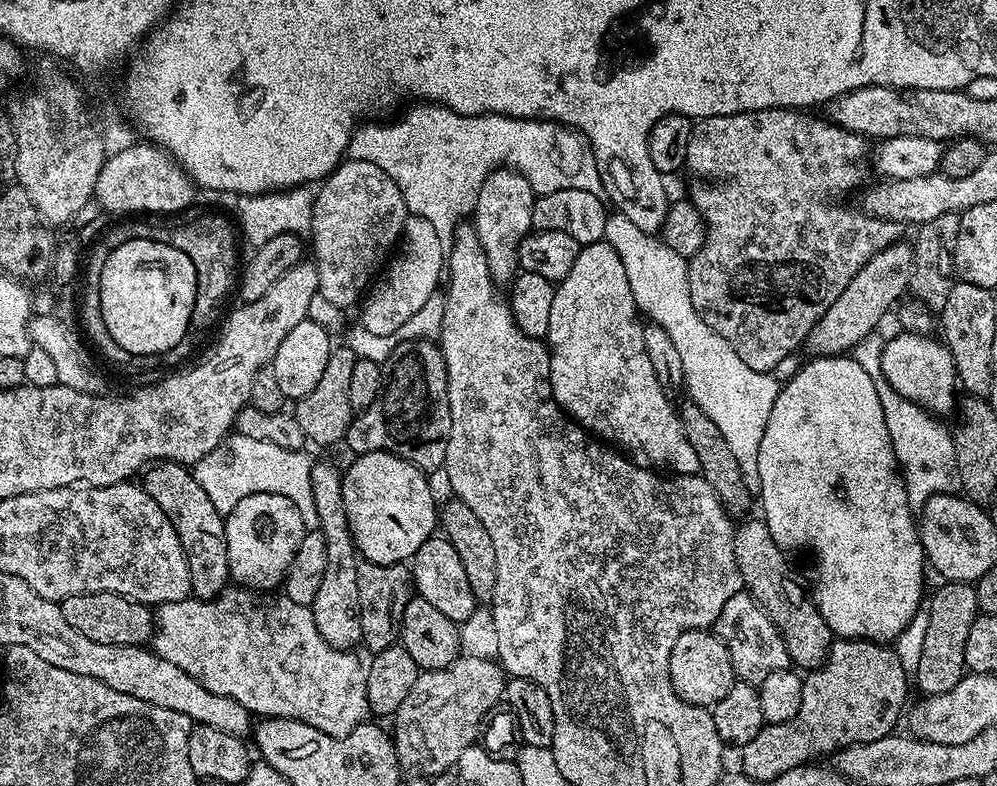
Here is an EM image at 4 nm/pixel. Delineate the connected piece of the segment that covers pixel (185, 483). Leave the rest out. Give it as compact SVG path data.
M157 462L151 465L143 473L142 487L150 498L154 498L154 502L158 502L158 506L162 506L162 514L170 518L178 534L178 542L182 542L186 566L190 570L191 595L198 600L213 600L230 584L225 517L214 510L214 502L210 502L206 490L198 486L195 475L183 464Z

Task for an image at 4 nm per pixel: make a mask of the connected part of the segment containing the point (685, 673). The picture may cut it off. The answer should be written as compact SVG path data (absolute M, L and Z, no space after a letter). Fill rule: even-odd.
M691 628L678 637L674 650L670 650L670 682L678 698L697 704L699 708L711 709L730 694L732 687L738 683L738 677L730 662L730 650L726 650L715 631Z

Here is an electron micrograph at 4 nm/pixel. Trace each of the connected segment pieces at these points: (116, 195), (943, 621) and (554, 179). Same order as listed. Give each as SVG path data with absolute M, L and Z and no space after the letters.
M134 142L126 150L111 153L105 159L102 170L98 174L95 203L101 204L108 212L132 212L128 214L148 214L144 212L180 212L192 200L194 185L184 173L183 168L164 151L151 142Z
M955 582L941 583L941 588L927 601L928 621L926 622L926 639L922 641L922 658L918 661L918 670L914 674L914 684L921 688L924 696L946 694L946 690L954 690L958 682L965 676L964 659L966 658L966 638L970 638L970 626L974 626L978 615L976 606L976 590L972 584Z
M420 102L412 107L416 108L410 109L405 114L404 120L396 120L393 124L376 124L380 122L361 123L356 131L352 133L352 141L348 144L347 155L353 160L374 162L374 166L378 166L378 170L386 170L386 174L390 174L390 178L394 178L398 190L402 190L402 198L406 202L409 213L418 218L426 218L426 222L432 223L434 230L438 230L438 238L442 238L442 246L445 250L451 249L452 239L456 237L458 225L465 223L476 208L478 190L482 190L482 182L486 182L489 174L495 172L497 168L513 168L515 172L522 173L530 182L530 186L537 196L554 194L554 190L586 190L595 196L600 196L604 191L602 178L598 174L598 162L594 158L592 147L588 145L587 138L581 132L577 132L575 128L568 127L567 124L558 124L554 120L519 120L513 116L463 116L454 110L444 107L442 104L433 104L431 102Z

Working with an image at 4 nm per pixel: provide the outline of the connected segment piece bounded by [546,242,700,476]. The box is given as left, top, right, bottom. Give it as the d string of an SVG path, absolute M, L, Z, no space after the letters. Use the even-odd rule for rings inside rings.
M606 242L583 245L578 258L574 258L570 274L556 284L550 310L550 330L546 343L548 351L552 353L550 379L547 380L552 388L552 399L581 428L623 450L637 464L653 470L667 470L677 476L695 476L700 471L698 454L694 454L683 434L679 411L662 390L654 374L654 366L650 366L646 342L642 342L643 333L642 316L634 302L634 294L630 294L626 266L622 266L618 250Z

